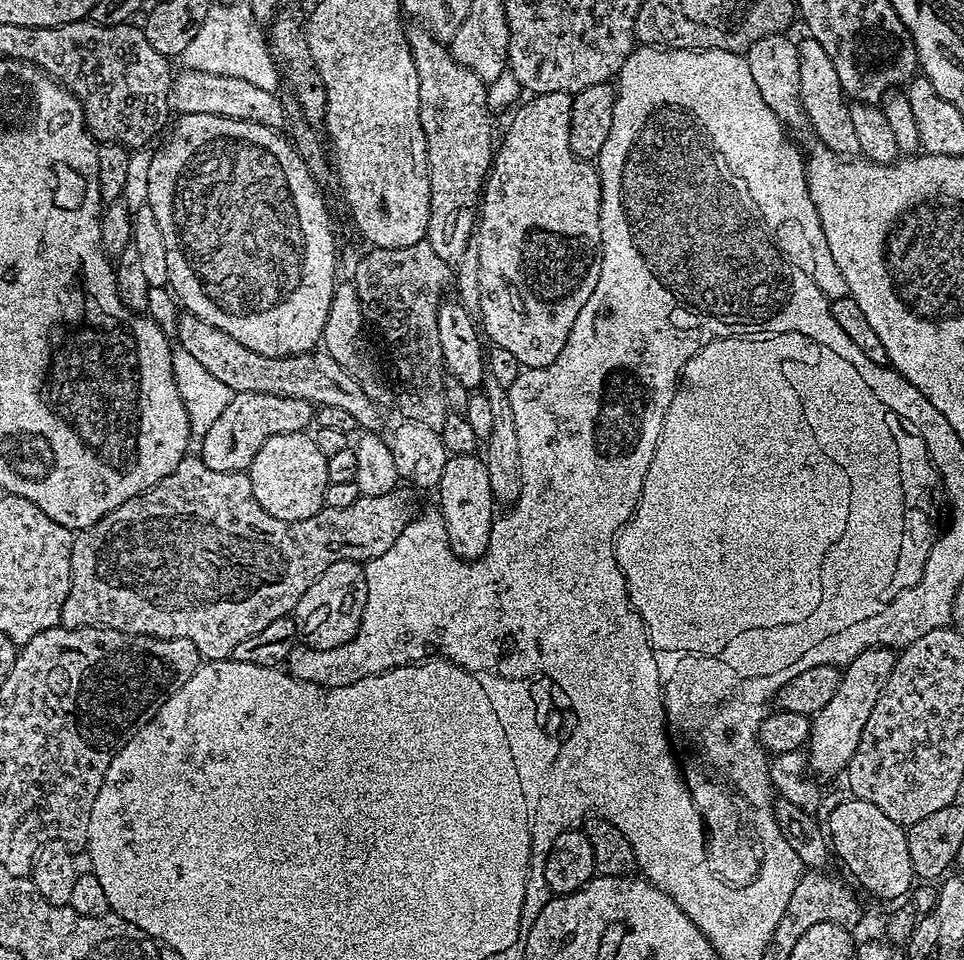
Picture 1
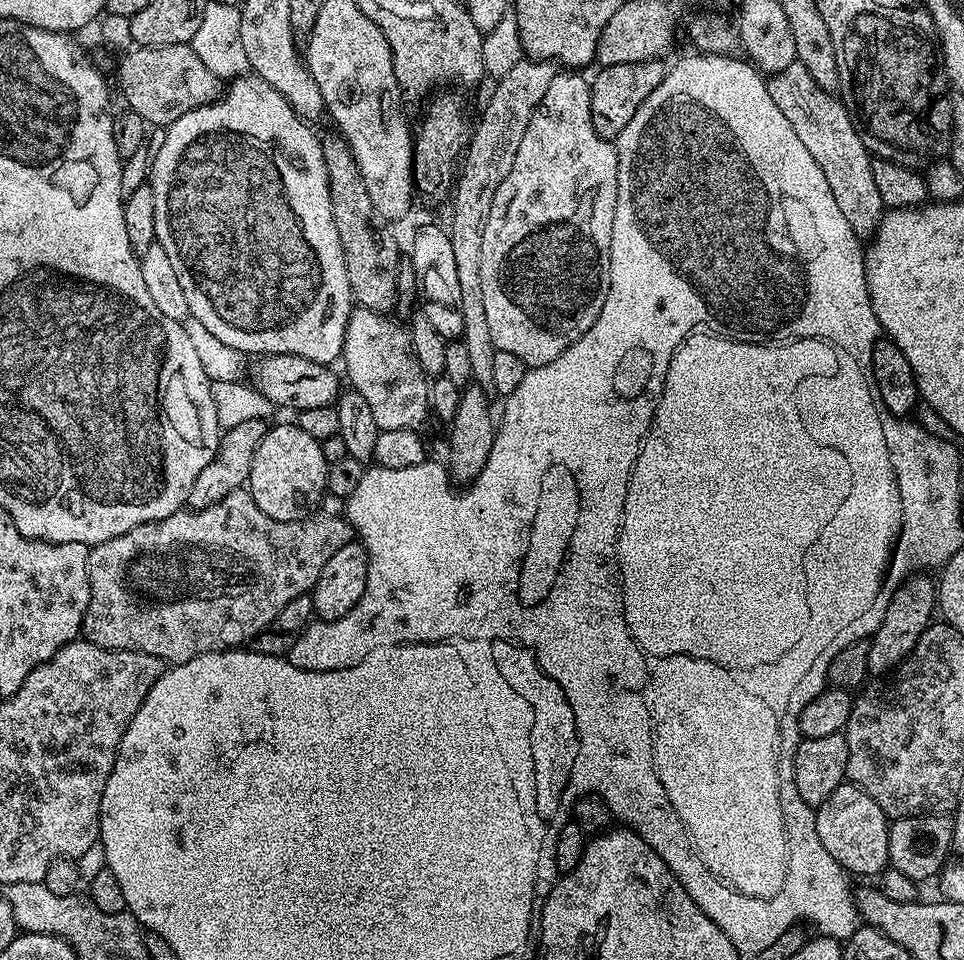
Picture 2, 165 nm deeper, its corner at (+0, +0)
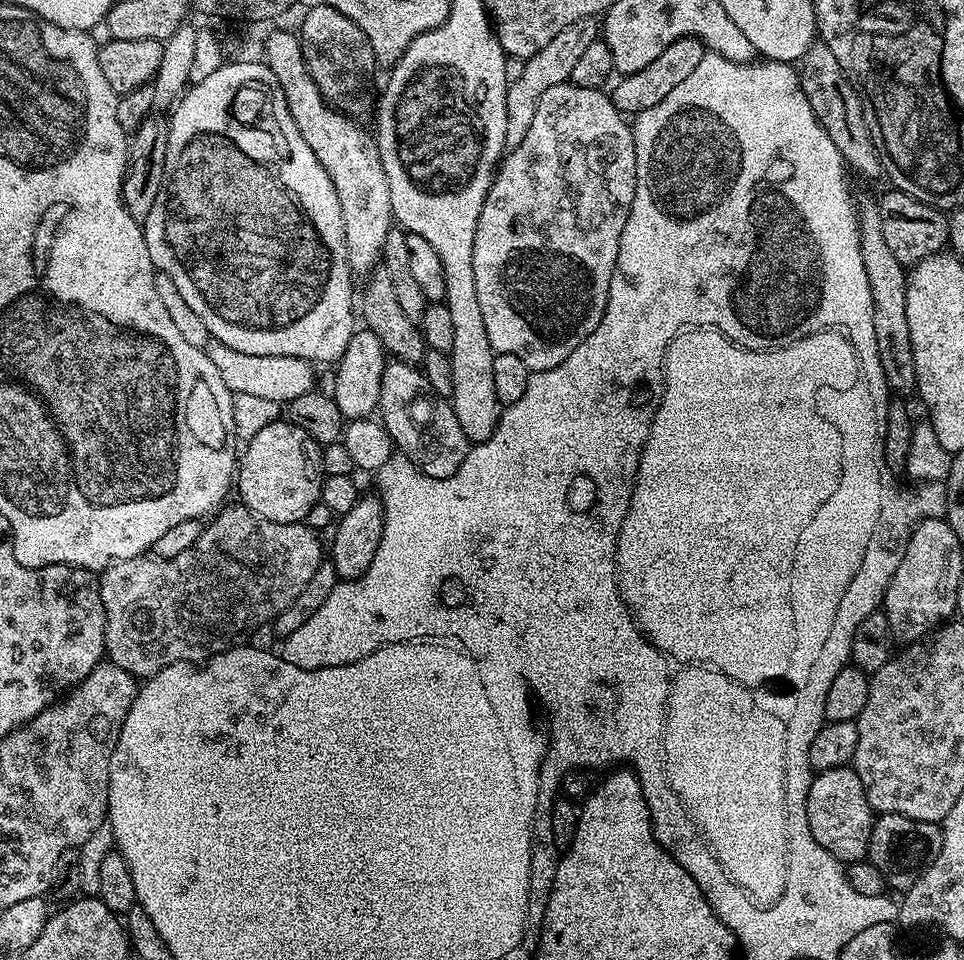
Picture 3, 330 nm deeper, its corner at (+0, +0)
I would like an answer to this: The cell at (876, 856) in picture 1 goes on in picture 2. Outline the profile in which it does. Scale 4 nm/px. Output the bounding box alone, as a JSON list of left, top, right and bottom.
[815,782,890,877]

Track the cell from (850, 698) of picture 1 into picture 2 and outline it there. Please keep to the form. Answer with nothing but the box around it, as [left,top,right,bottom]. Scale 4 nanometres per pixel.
[868,574,938,674]

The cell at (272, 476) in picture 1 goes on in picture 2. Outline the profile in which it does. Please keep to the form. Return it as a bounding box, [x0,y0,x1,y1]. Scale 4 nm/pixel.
[246,422,328,520]

